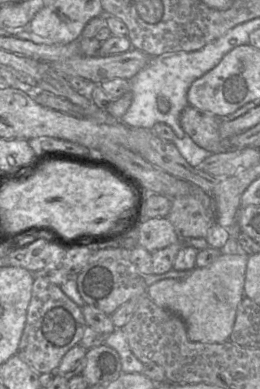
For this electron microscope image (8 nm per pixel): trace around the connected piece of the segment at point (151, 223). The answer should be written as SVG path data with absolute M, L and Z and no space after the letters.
M166 217L141 221L138 226L138 246L143 247L150 253L181 240L174 226Z

